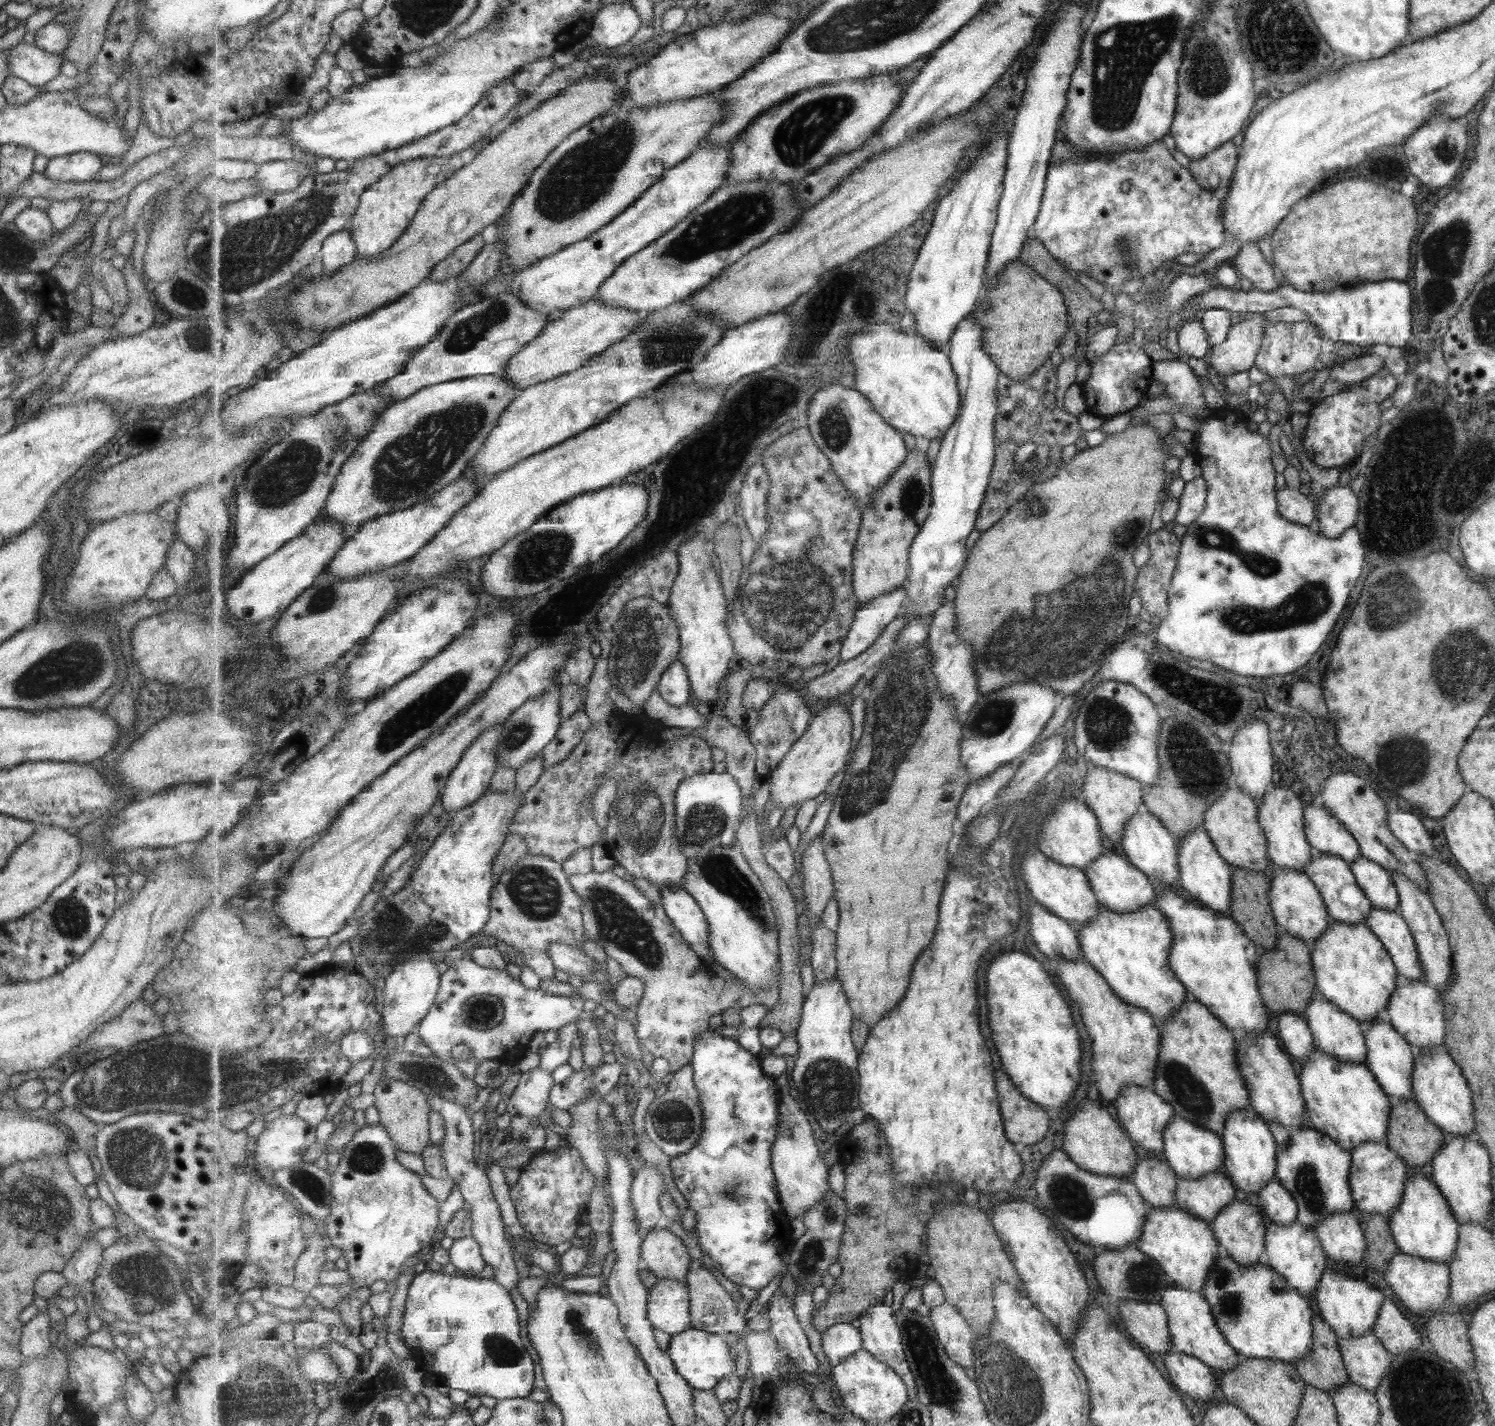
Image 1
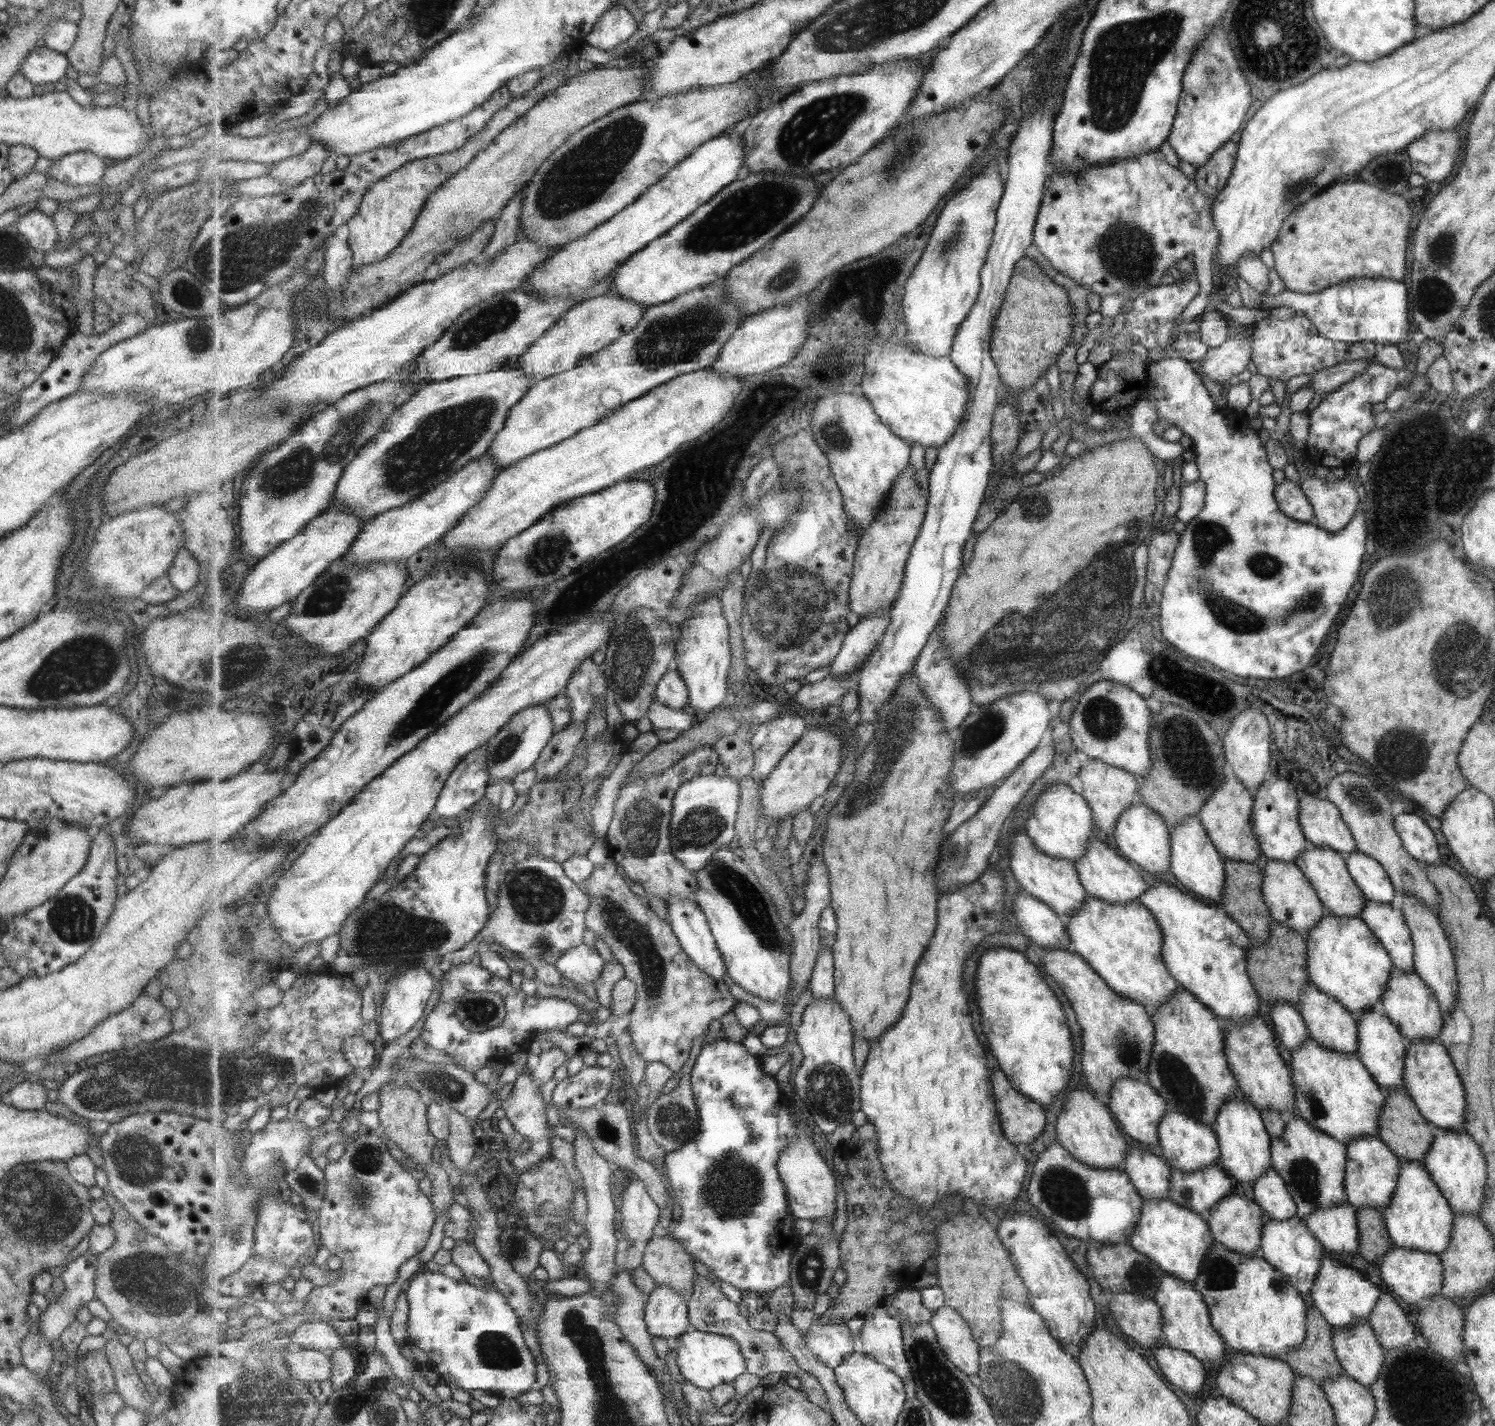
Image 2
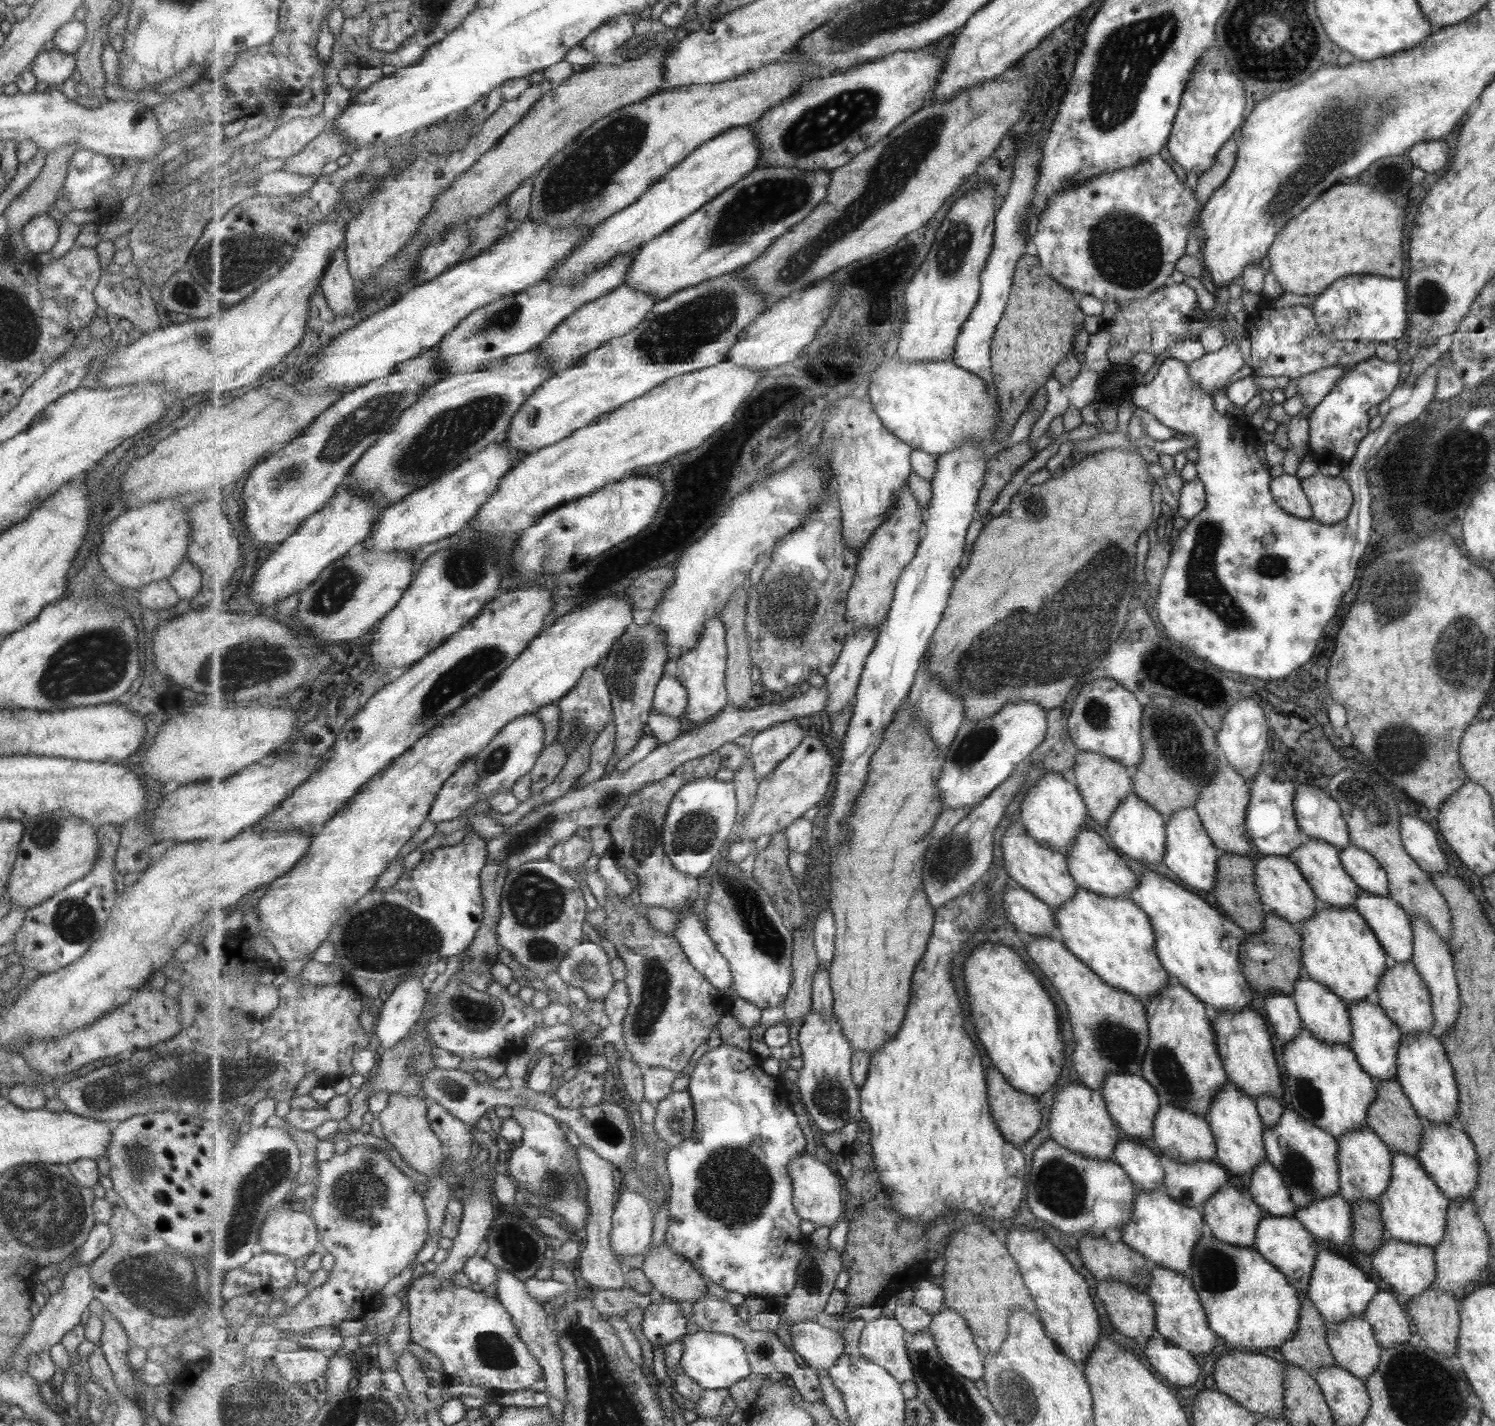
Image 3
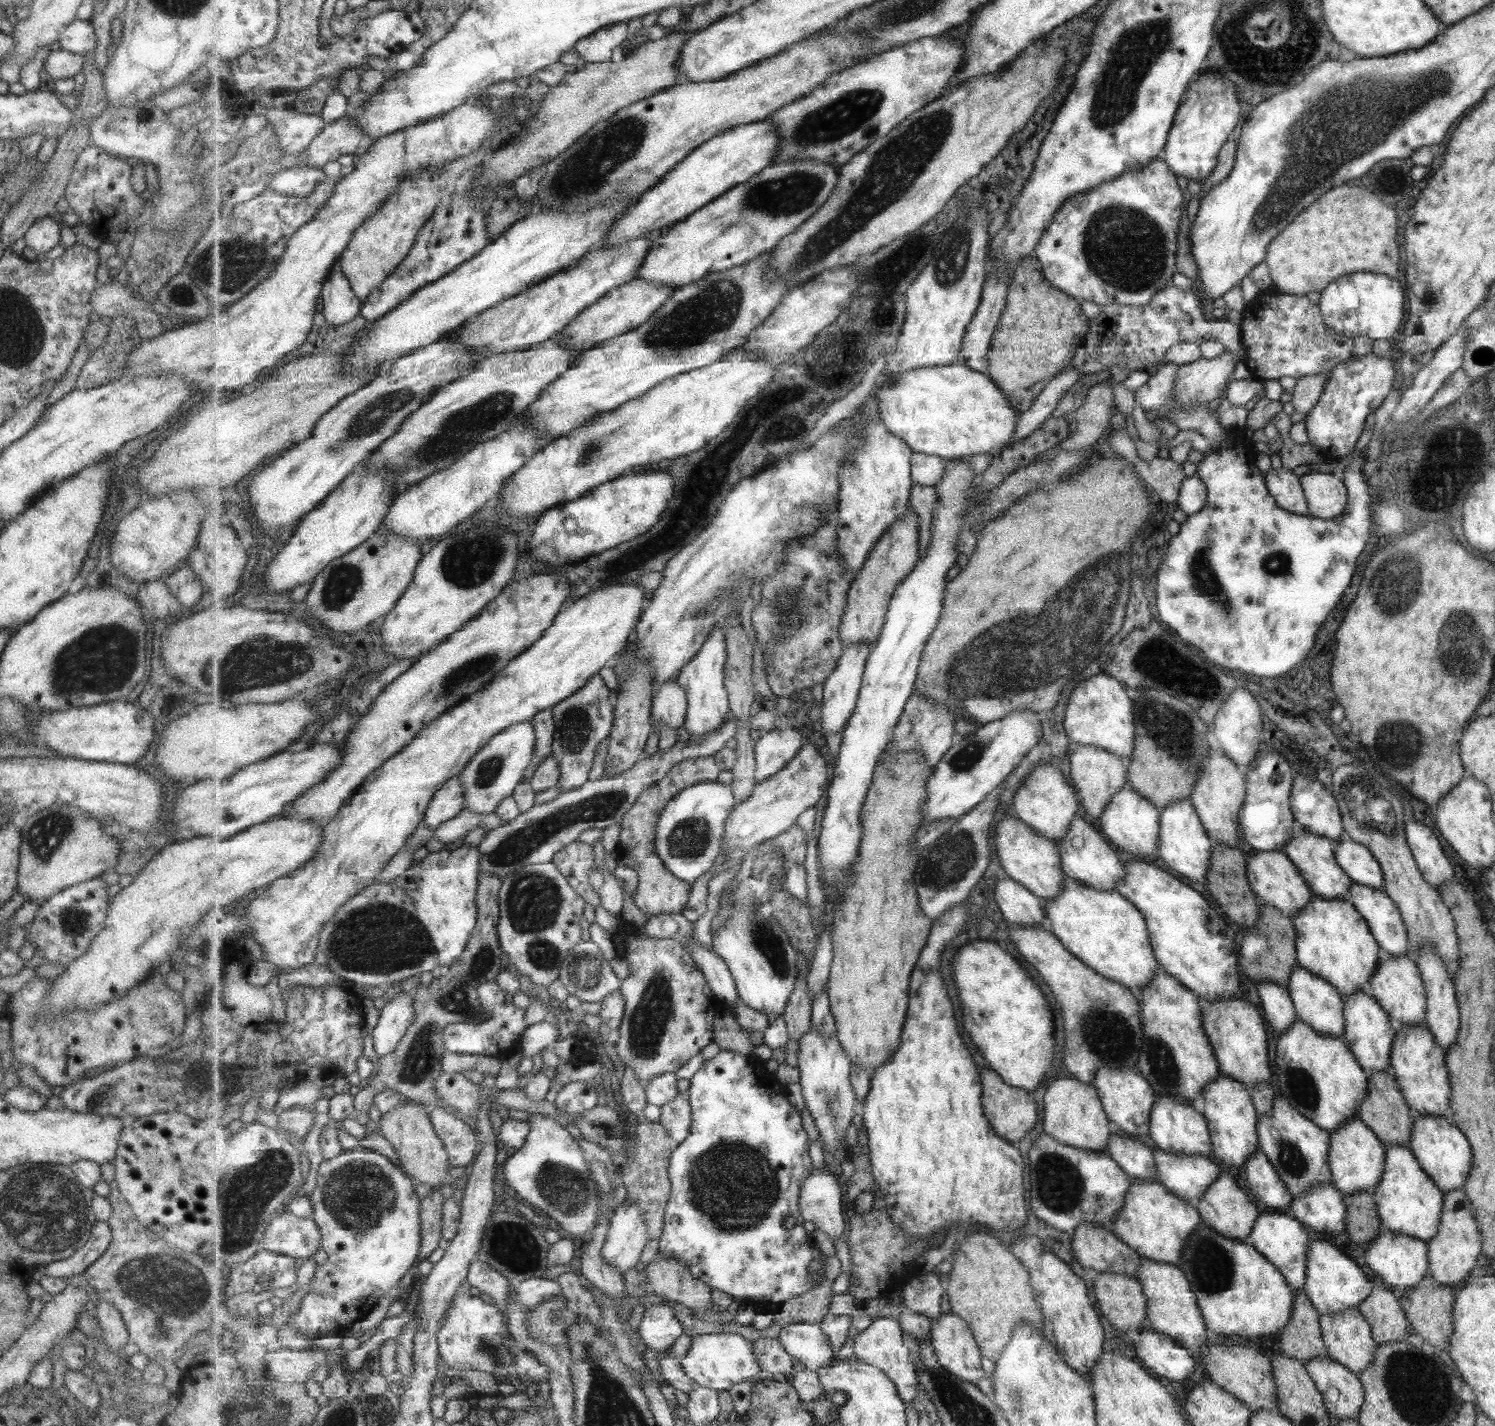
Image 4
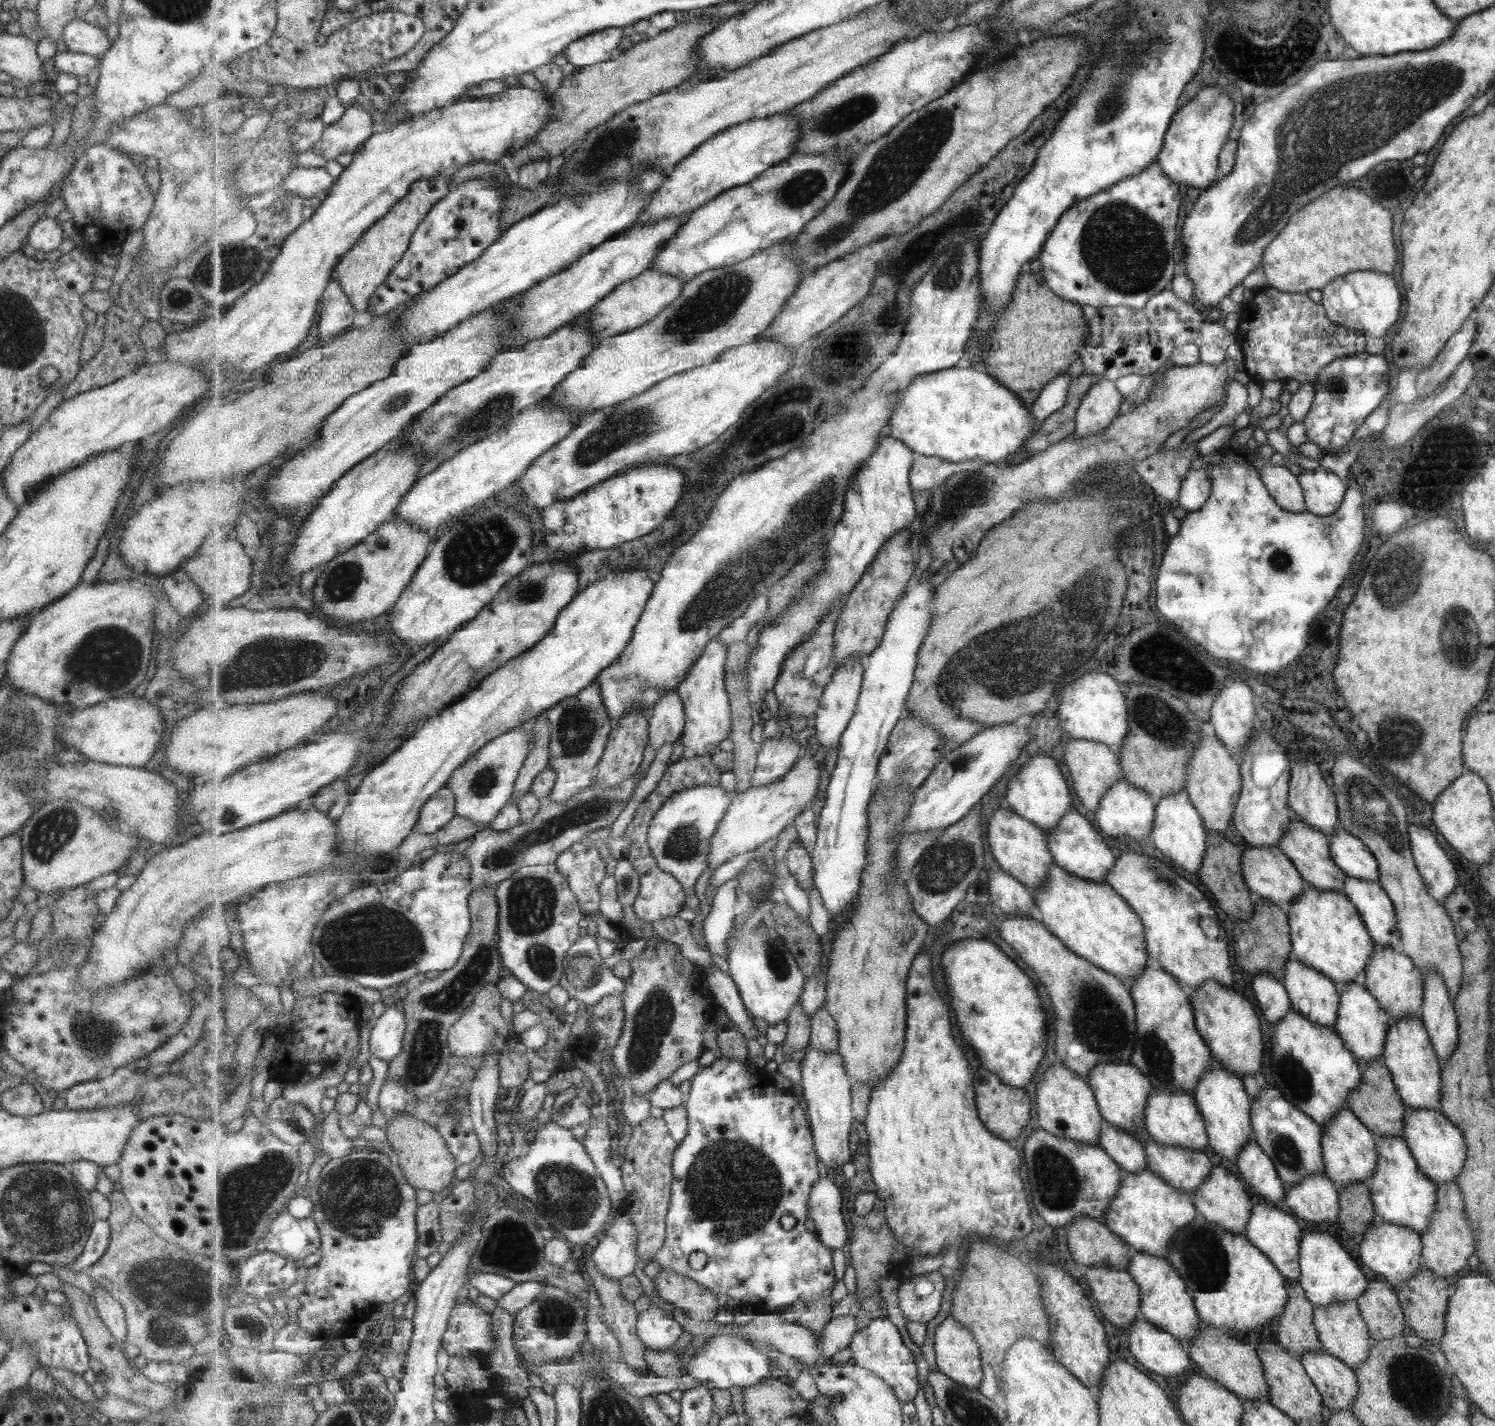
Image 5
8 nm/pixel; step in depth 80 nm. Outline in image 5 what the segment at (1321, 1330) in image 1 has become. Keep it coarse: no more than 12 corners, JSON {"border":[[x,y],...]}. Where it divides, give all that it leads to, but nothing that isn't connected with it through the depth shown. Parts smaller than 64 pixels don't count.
{"border":[[1289,1283],[1275,1338],[1300,1360],[1322,1351],[1314,1306]]}

